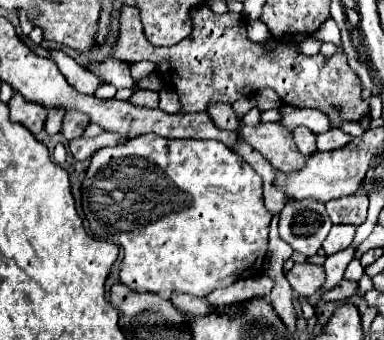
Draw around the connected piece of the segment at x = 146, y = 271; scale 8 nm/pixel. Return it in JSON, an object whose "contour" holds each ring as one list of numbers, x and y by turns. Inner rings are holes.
{"contour":[[146,133,146,135,138,135,134,139,128,139,124,145,100,149,100,153,96,153,96,157,92,157,90,167,86,171,86,177,84,177,84,183,82,183,82,209,84,209,84,215,88,219,90,231,98,239,120,245,124,249,120,283,128,285,130,289,134,289,138,293,150,291,150,293,168,295,172,291,180,291,180,293,188,293,188,295,194,295,194,297,206,297,208,293,212,293,218,287,228,287,228,285,232,285,240,279,256,277,256,275,262,273,264,257,266,257,266,251,268,251,268,227,270,227,270,219,272,219,272,215,264,207,264,199,262,199,262,177,240,155,232,153,220,141,166,139,166,137,160,137,156,133]]}

